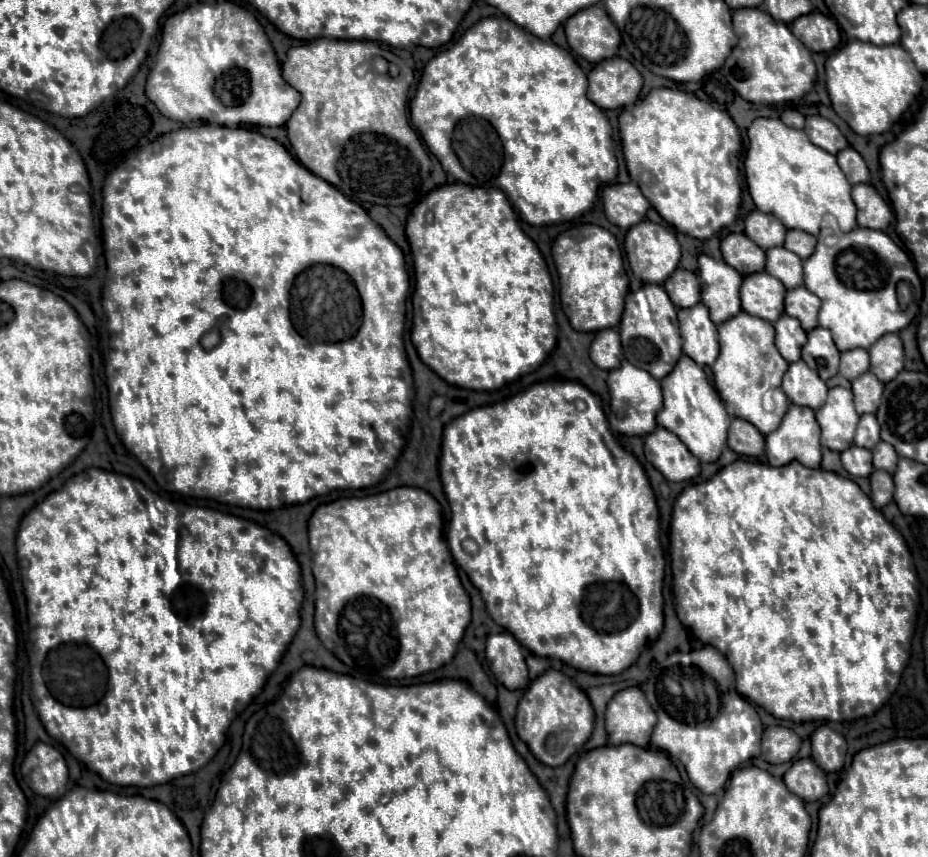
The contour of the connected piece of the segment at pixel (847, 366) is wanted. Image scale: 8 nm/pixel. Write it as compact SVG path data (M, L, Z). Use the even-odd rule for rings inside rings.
M849 349L841 353L841 375L845 379L855 379L861 371L869 369L869 353L865 349Z

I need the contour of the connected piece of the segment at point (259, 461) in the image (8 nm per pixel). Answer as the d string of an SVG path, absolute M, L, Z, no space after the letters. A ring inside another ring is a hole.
M202 123L196 127L183 127L149 142L139 151L129 155L121 167L115 168L117 168L115 171L107 175L103 185L101 223L105 235L105 259L109 281L105 282L102 291L102 307L104 312L106 310L112 313L109 313L110 321L107 321L107 328L99 333L99 350L105 363L113 425L125 447L129 445L129 451L151 471L155 481L171 493L179 491L179 494L189 497L205 497L205 499L215 499L219 503L251 507L251 509L279 509L283 505L305 503L311 497L325 495L333 489L365 489L379 483L393 467L403 447L403 437L397 429L399 421L409 424L412 421L410 416L413 383L411 383L411 367L403 347L405 297L409 289L409 277L405 273L405 261L401 249L385 235L385 231L367 215L367 211L361 205L347 199L333 185L325 183L321 177L305 169L299 161L295 161L289 155L289 151L279 141L243 126L224 127ZM314 264L343 269L356 286L361 303L359 305L317 303L317 315L313 315L313 303L303 305L305 295L297 291L299 283L293 283L293 279L295 277L299 279L301 272ZM221 317L225 317L221 325L223 341L229 345L233 343L233 349L205 351L199 341L207 331L217 327ZM357 331L361 335L361 347L339 347L339 343L321 343L325 339L353 339ZM217 461L229 461L229 463L233 461L235 465L227 465L225 475L221 475L221 471L213 471L213 467L217 467Z

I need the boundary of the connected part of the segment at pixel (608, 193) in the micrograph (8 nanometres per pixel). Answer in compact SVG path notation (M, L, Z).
M611 183L603 189L603 207L607 219L621 227L629 229L633 223L645 219L649 201L637 187L637 183Z

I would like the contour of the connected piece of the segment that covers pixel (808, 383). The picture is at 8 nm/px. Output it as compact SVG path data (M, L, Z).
M801 359L789 365L779 387L785 391L785 395L789 397L791 403L805 405L811 409L821 407L821 403L825 403L825 395L829 391L829 387L819 379L817 371L809 369L807 363Z

